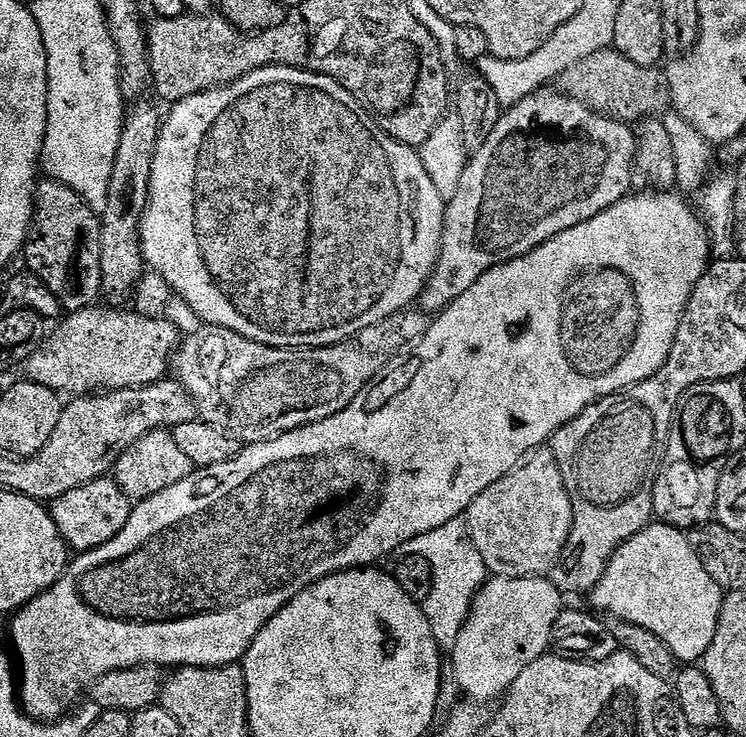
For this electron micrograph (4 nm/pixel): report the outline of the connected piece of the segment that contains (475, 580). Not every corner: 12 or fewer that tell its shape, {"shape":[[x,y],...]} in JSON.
{"shape":[[467,519],[402,546],[434,570],[422,602],[450,650],[489,579]]}

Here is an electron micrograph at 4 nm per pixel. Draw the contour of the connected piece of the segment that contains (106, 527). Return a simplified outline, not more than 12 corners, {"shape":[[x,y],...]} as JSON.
{"shape":[[115,479],[51,501],[65,544],[79,554],[113,540],[133,501]]}

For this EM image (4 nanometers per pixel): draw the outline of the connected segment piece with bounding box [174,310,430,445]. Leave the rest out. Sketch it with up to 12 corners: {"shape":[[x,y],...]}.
{"shape":[[429,313],[329,348],[228,328],[183,337],[174,376],[245,445],[346,410]]}

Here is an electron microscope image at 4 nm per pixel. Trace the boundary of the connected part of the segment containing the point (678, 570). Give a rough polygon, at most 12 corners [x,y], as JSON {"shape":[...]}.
{"shape":[[687,535],[631,536],[590,593],[597,613],[703,661],[725,593]]}

